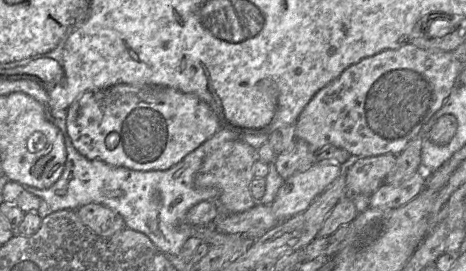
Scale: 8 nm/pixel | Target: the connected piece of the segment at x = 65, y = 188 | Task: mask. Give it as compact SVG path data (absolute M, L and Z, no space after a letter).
M49 100L49 106L44 106L46 119L55 125L64 136L64 143L67 152L64 170L56 183L47 189L37 189L23 186L28 192L38 196L45 201L48 212L59 210L77 210L79 207L89 203L99 203L119 213L125 222L126 228L145 234L152 243L166 255L179 255L182 246L187 239L203 226L193 226L186 221L186 215L190 208L205 200L218 200L220 190L218 188L198 189L194 185L194 178L201 167L205 157L227 141L234 141L239 138L229 128L222 126L211 138L202 143L197 149L189 153L179 163L167 170L137 171L125 167L113 167L101 160L89 160L82 156L72 145L66 130L67 110L55 110Z

